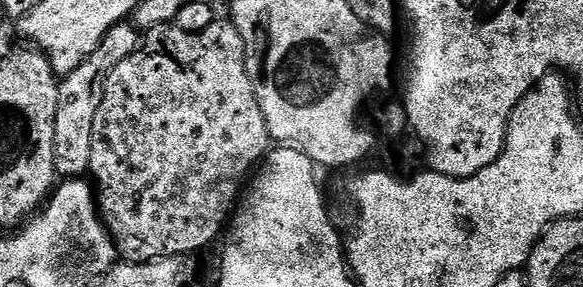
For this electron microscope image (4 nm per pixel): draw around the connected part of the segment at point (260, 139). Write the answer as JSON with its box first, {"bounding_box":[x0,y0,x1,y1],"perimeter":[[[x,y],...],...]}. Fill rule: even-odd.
{"bounding_box":[87,18,270,264],"perimeter":[[[218,18],[201,32],[187,32],[177,28],[175,23],[147,29],[143,33],[136,52],[130,54],[130,58],[118,62],[118,66],[114,66],[114,70],[106,78],[102,102],[94,118],[94,134],[88,155],[87,171],[94,185],[100,219],[103,220],[104,227],[108,229],[108,235],[111,236],[112,243],[116,246],[117,257],[130,264],[145,264],[151,260],[161,260],[171,256],[187,257],[192,254],[188,252],[200,252],[207,244],[214,243],[216,239],[217,243],[241,199],[246,177],[263,161],[269,148],[270,137],[266,118],[262,118],[260,103],[252,85],[252,76],[248,72],[244,43],[236,27],[232,25],[231,19]]]}

